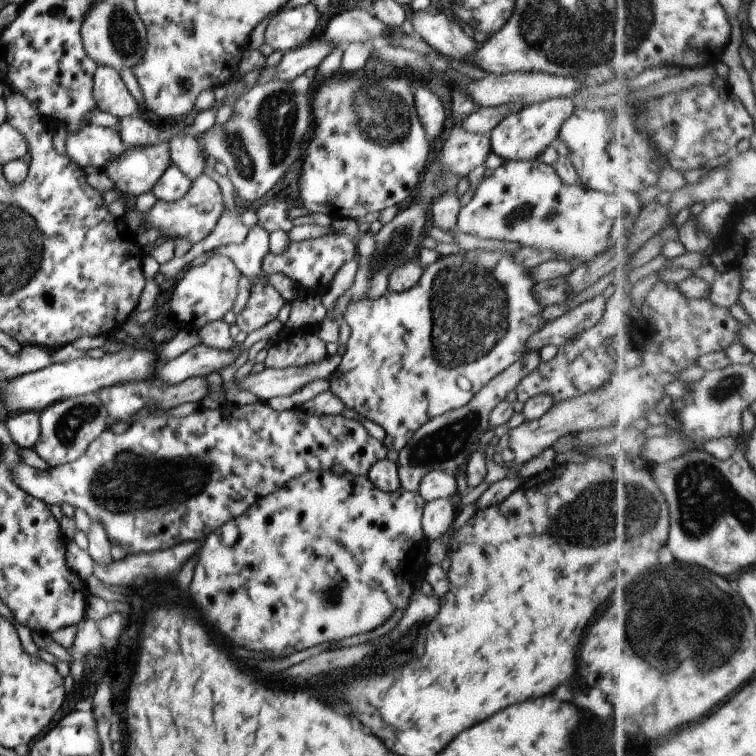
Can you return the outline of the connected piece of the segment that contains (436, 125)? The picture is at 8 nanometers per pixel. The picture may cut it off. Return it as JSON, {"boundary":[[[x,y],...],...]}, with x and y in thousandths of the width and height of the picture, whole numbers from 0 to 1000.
{"boundary":[[[566,116],[548,119],[549,139],[560,164],[565,181],[571,185],[586,180],[590,167],[590,143],[582,134],[582,128]]]}

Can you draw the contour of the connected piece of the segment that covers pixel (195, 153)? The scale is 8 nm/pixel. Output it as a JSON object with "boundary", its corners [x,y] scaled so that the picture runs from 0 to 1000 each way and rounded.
{"boundary":[[[237,179],[226,183],[222,190],[226,201],[226,213],[249,235],[253,235],[254,242],[270,231],[271,202],[265,196],[262,183],[250,179]]]}

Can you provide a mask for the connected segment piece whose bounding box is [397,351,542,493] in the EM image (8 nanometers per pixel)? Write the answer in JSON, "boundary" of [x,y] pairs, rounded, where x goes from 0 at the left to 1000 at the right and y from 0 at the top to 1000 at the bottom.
{"boundary":[[[713,464],[693,467],[692,472],[644,505],[616,537],[562,558],[528,598],[525,618],[530,644],[552,652],[558,634],[567,624],[612,622],[626,597],[632,595],[636,577],[648,566],[649,542],[672,524],[672,519],[681,516],[688,503],[709,489],[716,479]]]}

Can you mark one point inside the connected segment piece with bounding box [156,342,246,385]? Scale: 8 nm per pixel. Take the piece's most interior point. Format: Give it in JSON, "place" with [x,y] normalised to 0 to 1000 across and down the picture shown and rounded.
{"place":[267,476]}

